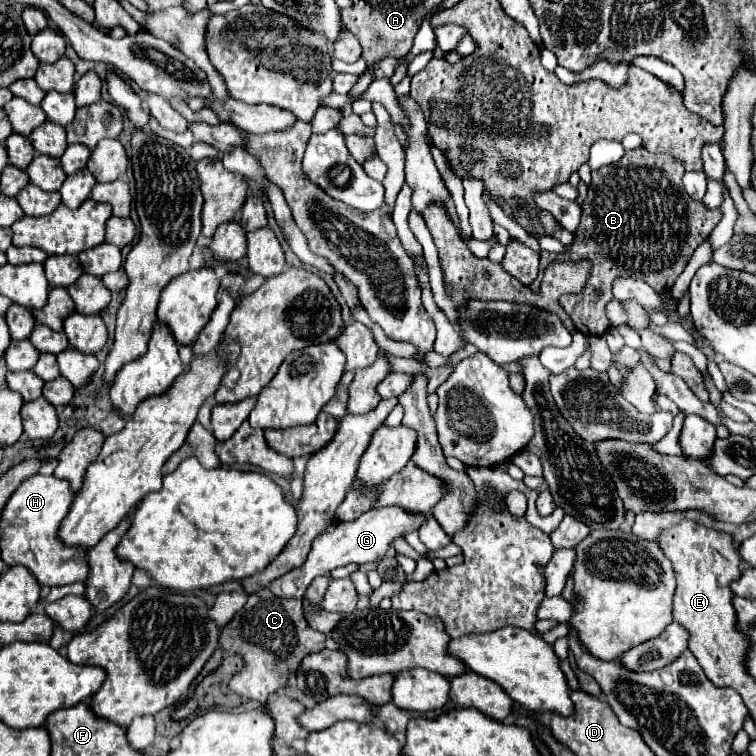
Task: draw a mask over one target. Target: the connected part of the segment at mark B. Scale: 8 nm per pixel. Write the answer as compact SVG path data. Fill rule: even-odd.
M644 147L626 151L624 157L608 167L600 167L598 173L592 171L592 183L588 189L588 197L582 203L580 225L574 233L572 245L562 253L566 259L590 259L592 273L580 295L562 295L560 305L570 313L574 325L584 335L604 335L610 329L610 319L606 315L606 305L612 301L612 283L618 277L632 277L648 283L656 291L668 293L690 261L694 249L710 235L710 231L718 225L722 211L706 209L700 201L690 199L682 187L684 167L672 159L670 155L650 153ZM596 289L602 289L604 295L596 297Z

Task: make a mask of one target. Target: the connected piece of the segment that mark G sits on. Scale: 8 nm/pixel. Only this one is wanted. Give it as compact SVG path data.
M376 507L376 509L362 513L356 521L334 523L322 535L318 535L318 539L314 539L312 551L308 553L306 563L302 563L302 567L296 567L296 569L288 571L286 575L274 579L270 589L278 597L302 599L316 575L328 575L334 567L342 567L348 563L362 565L368 561L378 561L386 555L386 551L394 543L394 539L404 537L406 531L416 531L418 527L422 527L424 521L426 521L426 515L406 515L406 511L398 511L398 507Z

